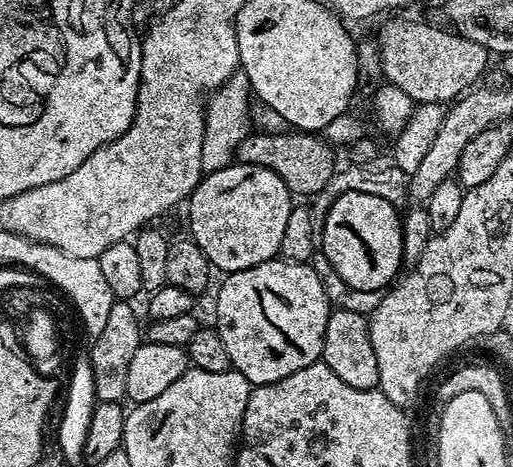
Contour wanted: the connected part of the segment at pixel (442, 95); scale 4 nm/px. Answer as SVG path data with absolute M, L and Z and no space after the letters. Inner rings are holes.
M389 21L381 29L381 67L385 71L384 80L399 87L413 102L437 105L440 101L452 103L466 91L474 88L485 73L491 54L479 43L461 36L448 28L428 25L425 21Z

